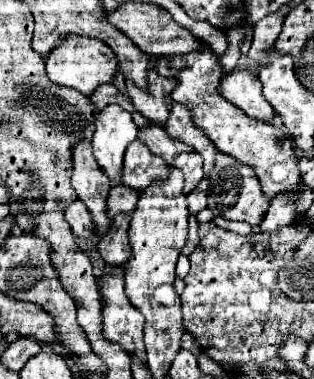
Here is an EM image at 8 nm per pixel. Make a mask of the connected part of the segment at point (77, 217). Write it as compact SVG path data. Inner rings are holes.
M79 200L71 202L71 206L67 206L67 210L63 214L65 214L65 220L71 226L73 234L77 234L81 238L93 238L95 224L91 220L89 210L83 206L83 202L79 202Z

